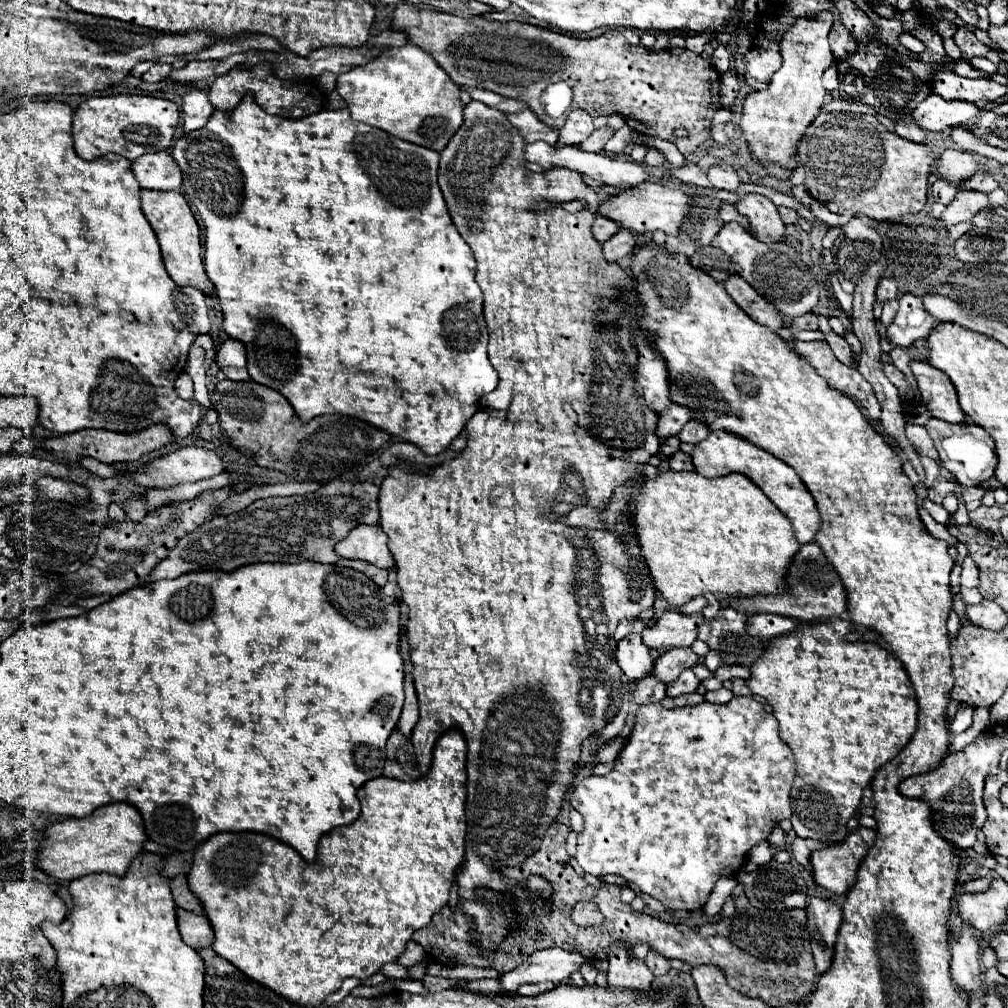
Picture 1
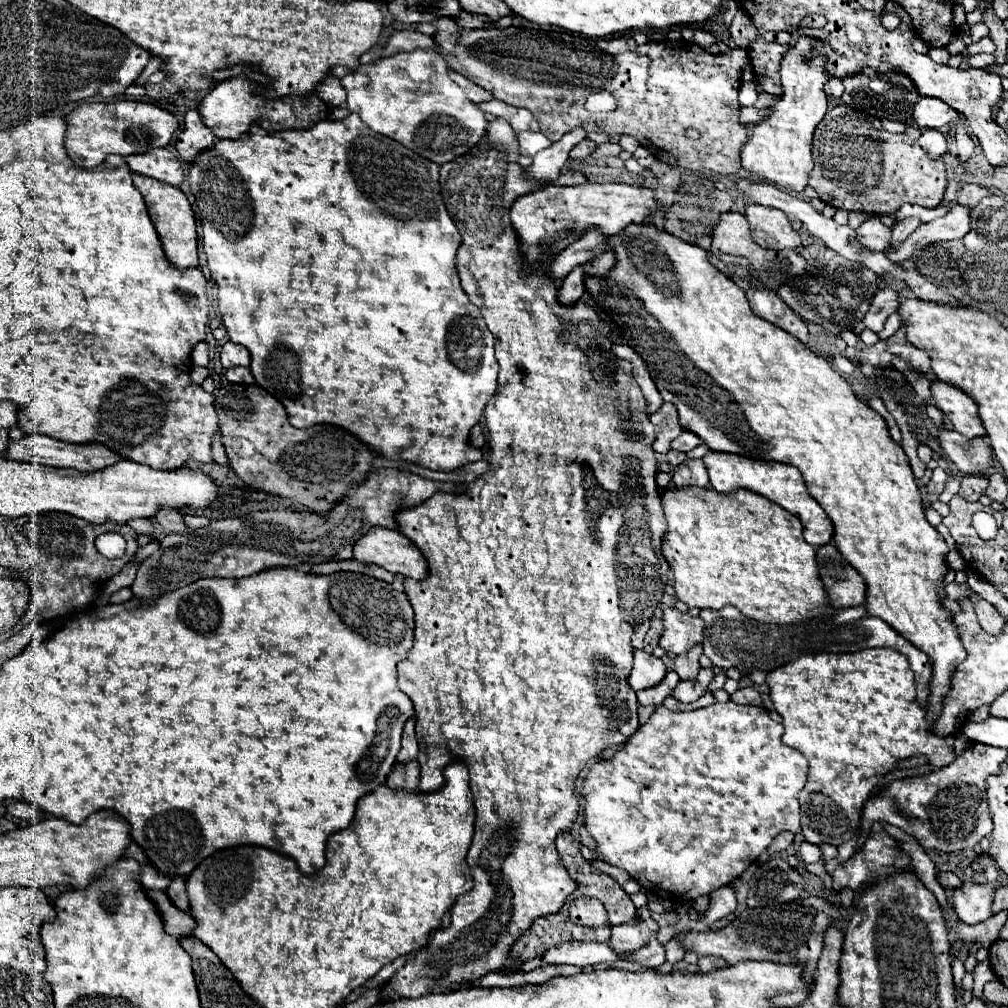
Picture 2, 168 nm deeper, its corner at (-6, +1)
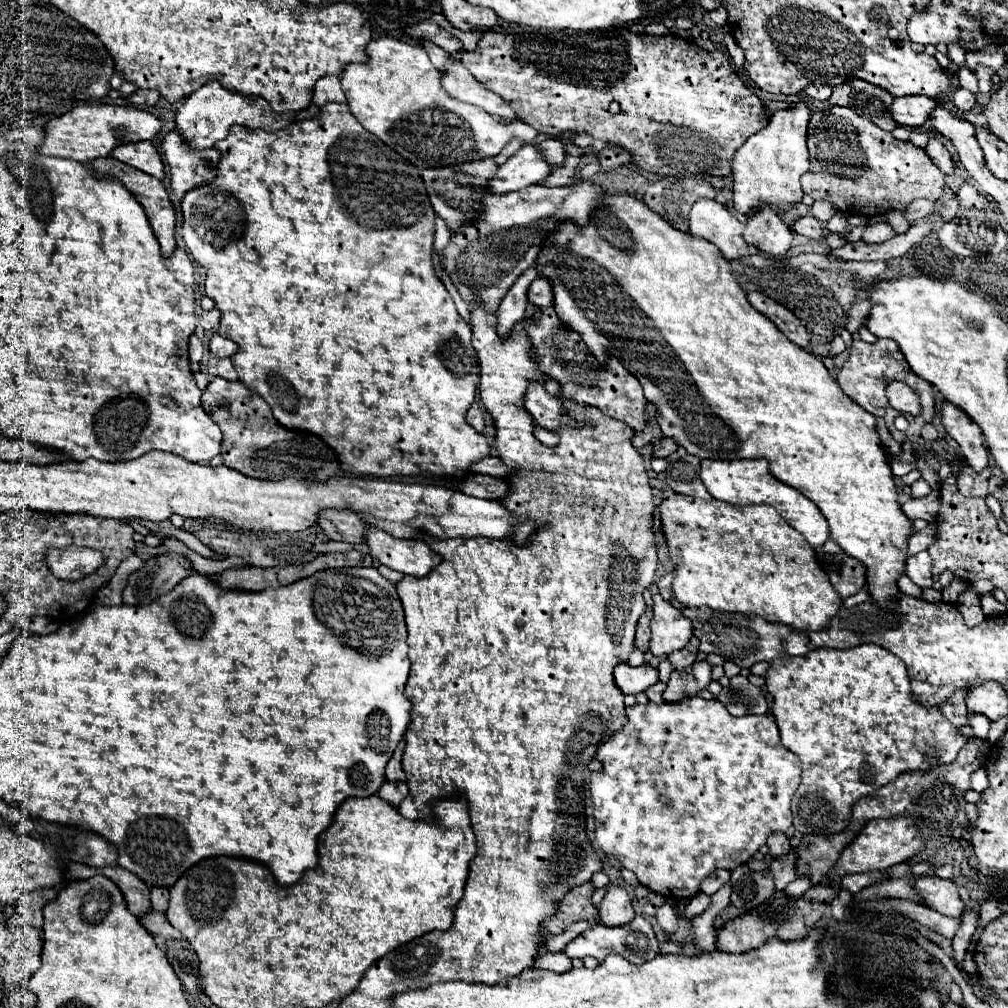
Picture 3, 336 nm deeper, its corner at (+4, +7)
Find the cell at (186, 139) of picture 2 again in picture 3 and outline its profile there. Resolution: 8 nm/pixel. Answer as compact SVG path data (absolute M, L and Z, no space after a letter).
M177 128L163 138L163 154L169 164L171 188L177 198L183 198L183 194L195 186L211 182L217 174L219 152L213 148L191 150Z

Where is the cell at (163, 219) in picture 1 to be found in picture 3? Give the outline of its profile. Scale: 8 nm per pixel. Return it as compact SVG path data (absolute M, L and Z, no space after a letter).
M105 156L105 158L99 158L99 160L93 160L93 170L99 172L101 176L113 176L113 178L119 178L125 188L139 200L139 204L143 206L149 222L151 222L151 228L159 240L159 246L161 246L161 254L163 256L171 256L177 248L175 244L175 208L173 208L173 202L169 200L169 192L165 190L163 182L157 180L157 178L151 178L149 174L143 174L141 170L135 170L133 166L127 166L111 156Z

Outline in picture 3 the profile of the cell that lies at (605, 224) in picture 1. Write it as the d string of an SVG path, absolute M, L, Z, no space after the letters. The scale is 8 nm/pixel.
M531 266L529 270L525 270L517 280L515 284L511 286L511 290L505 294L505 298L501 300L499 304L499 322L497 322L497 332L499 336L507 336L513 328L515 322L519 322L527 308L529 308L529 302L527 302L527 290L531 286L531 282L535 278L539 278L539 270L535 266Z

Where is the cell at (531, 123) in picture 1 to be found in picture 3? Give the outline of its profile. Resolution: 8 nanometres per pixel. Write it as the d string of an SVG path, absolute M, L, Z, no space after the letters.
M451 62L445 68L443 88L453 98L467 102L467 104L475 104L489 114L497 114L505 120L517 118L517 114L511 110L511 106L507 106L507 102L503 102L503 98L499 98L495 92L491 92L491 90L483 88L479 82L475 82L475 78L459 62Z

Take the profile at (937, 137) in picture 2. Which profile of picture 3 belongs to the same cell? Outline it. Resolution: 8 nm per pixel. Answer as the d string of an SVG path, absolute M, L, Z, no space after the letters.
M929 138L929 144L925 148L925 152L929 154L929 158L945 172L945 174L951 174L953 172L953 160L951 160L951 154L949 150L937 140L937 138Z

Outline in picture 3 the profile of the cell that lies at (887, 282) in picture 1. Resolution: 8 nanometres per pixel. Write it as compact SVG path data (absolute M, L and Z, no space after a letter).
M861 300L861 302L855 302L855 306L849 310L849 322L847 322L847 330L849 332L857 332L865 320L867 320L867 314L871 312L871 300Z

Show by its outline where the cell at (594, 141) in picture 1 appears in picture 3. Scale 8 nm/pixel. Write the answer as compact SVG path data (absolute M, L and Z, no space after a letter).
M545 140L541 144L537 144L537 148L545 154L545 160L555 166L555 164L563 164L565 158L569 156L567 152L567 144L561 140Z

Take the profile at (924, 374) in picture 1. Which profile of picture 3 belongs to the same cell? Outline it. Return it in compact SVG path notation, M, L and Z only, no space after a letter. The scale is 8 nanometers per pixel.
M947 400L941 406L941 422L945 432L959 444L967 464L975 472L981 472L989 464L989 456L987 456L985 438L979 426L971 422L971 418L967 418L967 414L959 410L959 406L951 406L951 402Z

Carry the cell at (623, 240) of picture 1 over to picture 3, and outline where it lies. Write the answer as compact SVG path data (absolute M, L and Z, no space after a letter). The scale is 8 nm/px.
M537 278L533 282L533 286L529 288L529 302L541 308L553 306L553 290L551 290L551 282L547 278Z

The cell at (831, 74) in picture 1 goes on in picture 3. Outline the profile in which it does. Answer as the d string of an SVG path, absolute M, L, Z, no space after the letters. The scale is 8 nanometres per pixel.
M811 84L811 86L807 86L805 94L807 94L807 96L813 96L813 98L817 98L817 100L829 100L831 88L829 88L827 84Z

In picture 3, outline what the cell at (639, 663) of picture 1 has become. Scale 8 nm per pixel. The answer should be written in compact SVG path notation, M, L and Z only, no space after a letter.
M623 662L615 668L615 684L623 690L623 694L643 692L657 680L657 670L647 662L643 666L629 666L627 662Z

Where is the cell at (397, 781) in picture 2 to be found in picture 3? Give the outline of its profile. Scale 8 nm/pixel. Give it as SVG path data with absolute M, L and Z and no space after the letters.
M385 780L383 786L379 788L379 796L387 802L391 802L393 806L399 806L401 800L407 796L407 784L405 782L391 782Z

